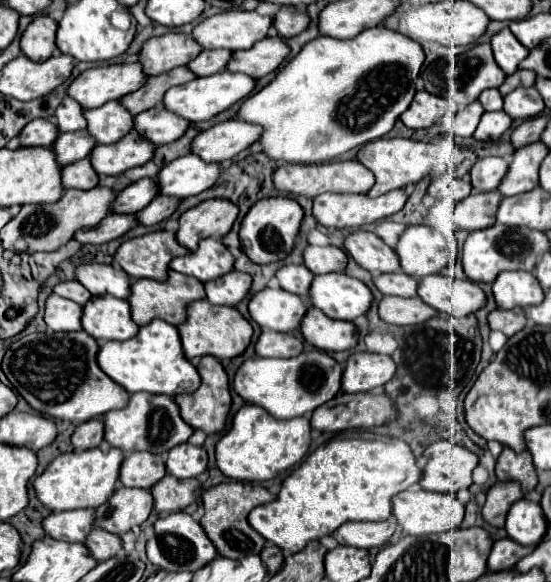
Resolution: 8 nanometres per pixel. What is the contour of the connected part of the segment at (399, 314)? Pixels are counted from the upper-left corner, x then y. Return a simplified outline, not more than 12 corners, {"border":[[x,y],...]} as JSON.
{"border":[[382,296],[378,316],[388,324],[420,324],[436,316],[418,296]]}

